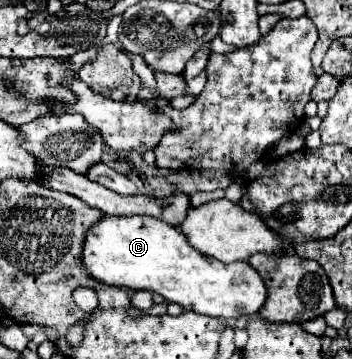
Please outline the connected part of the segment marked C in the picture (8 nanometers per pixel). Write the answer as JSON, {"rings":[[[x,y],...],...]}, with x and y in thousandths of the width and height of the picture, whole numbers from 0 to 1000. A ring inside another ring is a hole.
{"rings":[[[290,602],[244,646],[233,685],[233,741],[256,774],[290,791],[341,797],[364,808],[443,813],[460,819],[477,841],[511,847],[523,864],[551,864],[563,875],[636,891],[722,875],[756,841],[756,797],[739,763],[705,730],[631,735],[597,713],[580,713],[540,685],[528,657],[500,630],[477,630],[472,618],[426,602]]]}

